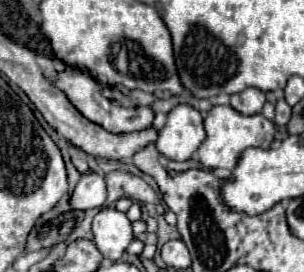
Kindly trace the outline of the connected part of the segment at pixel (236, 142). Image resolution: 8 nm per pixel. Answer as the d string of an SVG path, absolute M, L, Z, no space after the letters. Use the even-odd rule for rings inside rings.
M214 106L204 120L204 128L206 128L208 138L198 148L198 158L200 158L202 166L210 168L210 170L214 170L214 168L234 170L234 166L238 164L238 158L242 156L242 150L252 148L252 146L270 148L272 140L274 140L274 132L276 132L274 122L264 118L262 114L244 116L244 114L238 114L232 106Z

